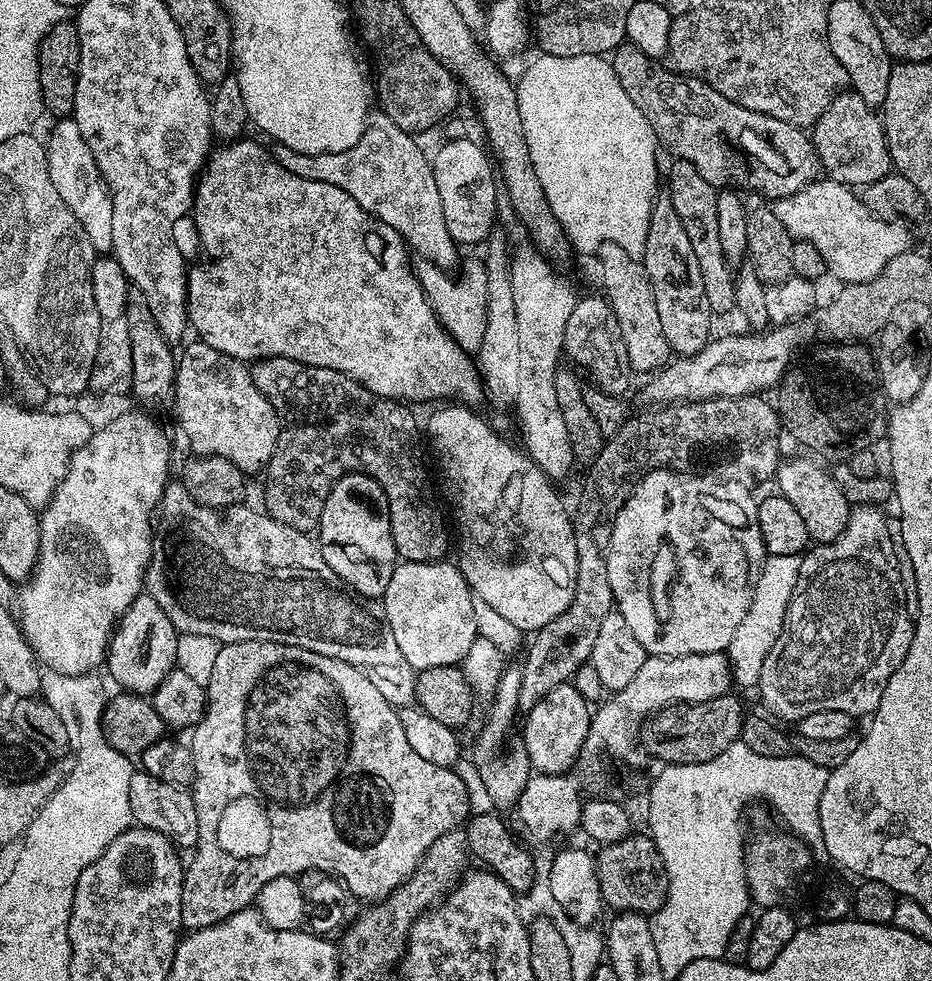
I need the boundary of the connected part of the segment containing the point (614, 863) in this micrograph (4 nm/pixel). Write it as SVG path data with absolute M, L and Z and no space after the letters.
M630 834L613 844L603 845L595 853L598 882L603 903L616 912L654 914L668 897L668 875L651 835Z

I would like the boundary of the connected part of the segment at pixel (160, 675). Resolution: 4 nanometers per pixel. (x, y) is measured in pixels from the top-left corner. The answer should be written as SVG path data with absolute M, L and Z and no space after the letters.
M141 594L130 610L126 610L108 644L106 669L112 675L113 682L120 684L116 686L123 691L133 694L144 694L159 688L177 667L177 639L170 618L166 618L166 610L162 610L152 596Z

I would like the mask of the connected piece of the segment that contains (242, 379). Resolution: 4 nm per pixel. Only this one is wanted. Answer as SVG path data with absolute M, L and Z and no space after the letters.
M199 342L188 344L184 353L179 353L176 361L176 387L174 389L174 405L176 404L176 420L188 439L188 444L197 456L217 456L236 463L245 474L258 473L276 453L280 424L274 406L258 390L252 381L249 365L243 360L230 358L230 354L222 354L222 350L214 350L214 346L206 346Z

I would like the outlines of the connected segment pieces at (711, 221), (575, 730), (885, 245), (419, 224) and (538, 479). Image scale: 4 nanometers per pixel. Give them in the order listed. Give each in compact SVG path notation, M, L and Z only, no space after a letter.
M673 159L672 165L666 168L666 195L672 199L678 218L682 218L682 226L686 234L690 234L690 242L694 246L694 254L702 270L702 286L706 294L706 302L710 302L710 310L717 317L724 316L735 309L734 290L736 281L734 272L723 256L721 239L718 238L718 206L716 205L717 189L690 162Z
M572 682L559 684L525 713L521 747L531 767L541 775L563 775L580 757L589 733L591 707Z
M817 178L811 184L807 184L802 190L798 190L792 196L787 196L772 204L774 214L778 214L778 222L786 226L786 230L792 235L793 241L805 240L814 246L818 246L818 254L828 264L828 272L836 275L844 284L861 284L870 282L870 278L878 278L882 270L898 254L909 251L908 232L903 223L881 220L875 216L859 195L856 196L847 184L839 184L827 178Z
M376 110L369 115L362 138L358 138L350 150L298 154L298 150L277 147L274 155L279 164L290 170L290 174L298 174L314 182L330 182L330 186L346 190L346 194L350 194L362 210L386 222L386 226L394 226L397 234L404 237L405 245L417 257L452 270L456 264L458 245L446 226L446 216L442 214L442 194L438 194L438 182L434 182L432 161L427 155L424 157L416 140L413 133L397 126L394 118Z
M448 402L440 408L428 420L428 428L426 424L426 436L432 439L431 455L434 457L435 467L438 469L438 480L442 485L442 492L452 499L452 512L456 515L456 524L454 520L454 528L460 531L460 560L458 559L458 567L462 575L466 578L469 588L472 589L473 597L482 602L487 602L489 606L502 614L502 618L506 618L514 626L518 626L518 630L525 634L537 632L542 626L546 626L546 622L554 622L554 618L558 614L562 614L562 610L566 610L566 606L570 606L570 602L574 598L574 586L576 585L576 575L578 574L578 550L576 549L576 539L574 538L574 530L572 529L572 516L564 509L564 504L560 501L560 496L556 493L557 485L548 479L542 469L529 458L528 453L516 448L508 440L503 440L478 413L472 412L471 407L465 406L460 402Z

